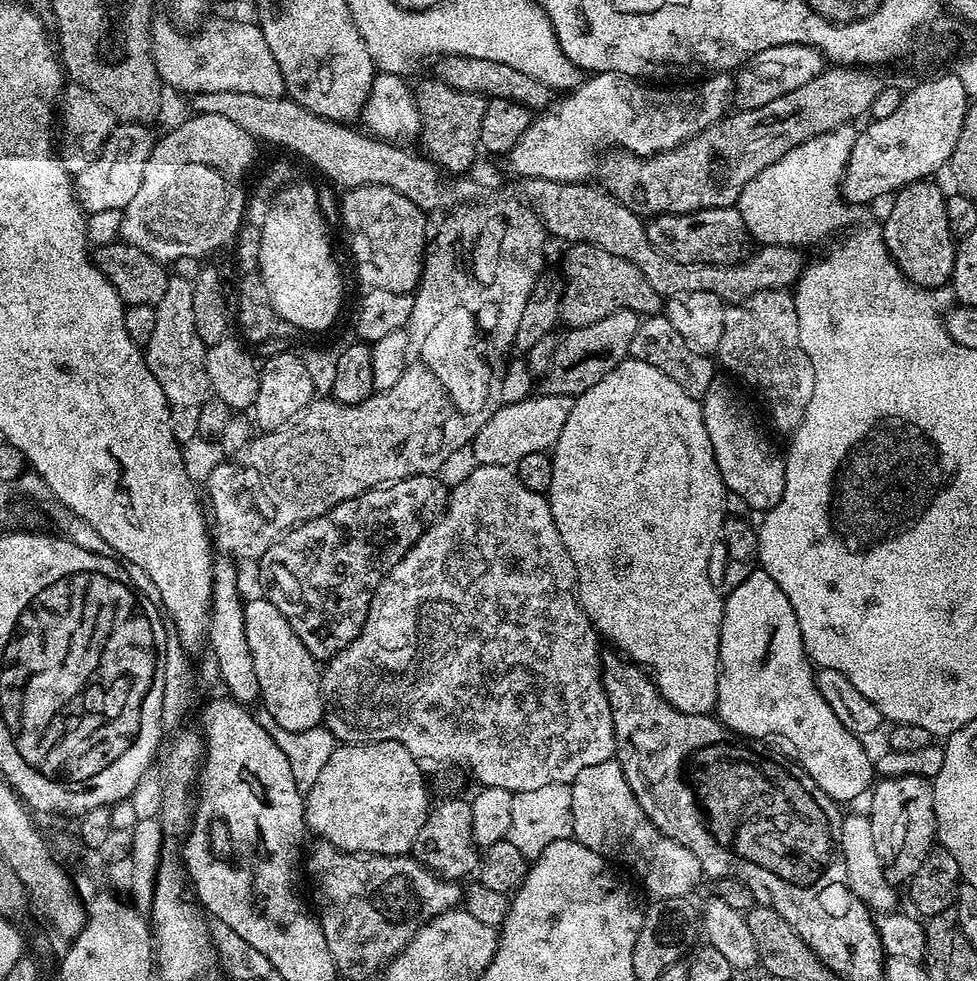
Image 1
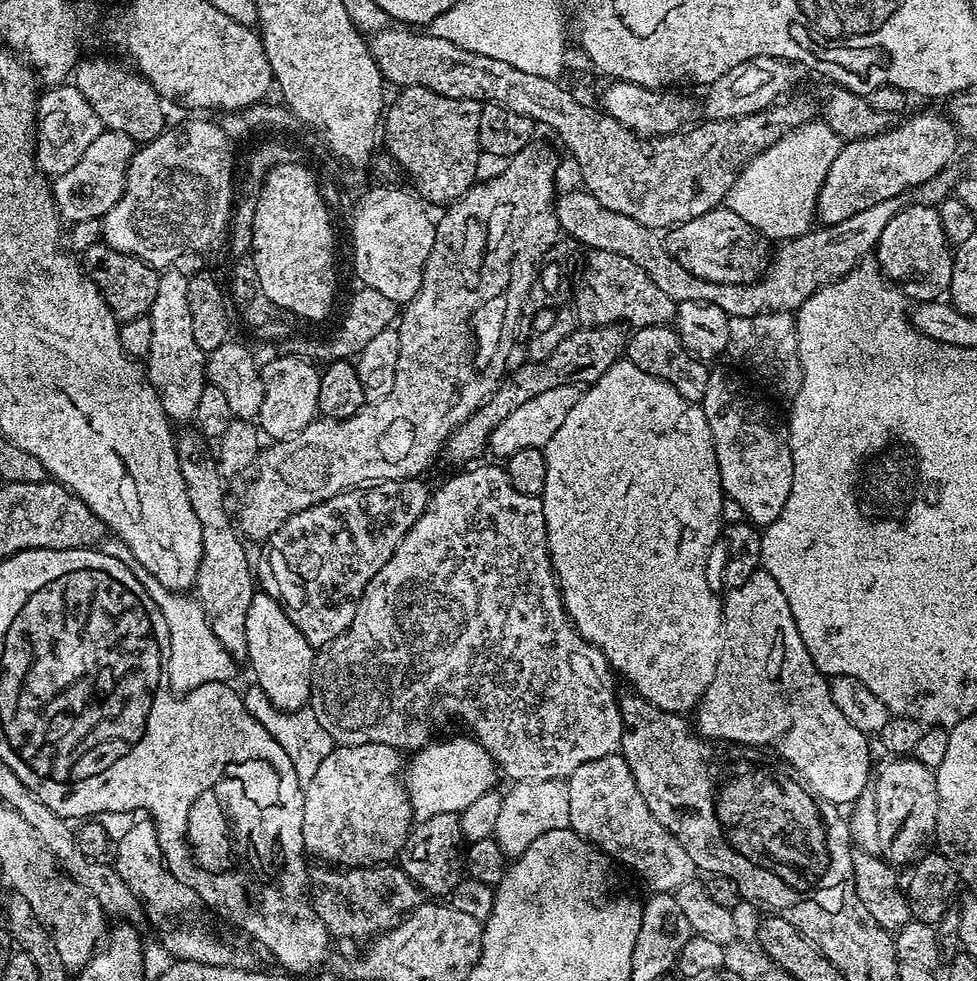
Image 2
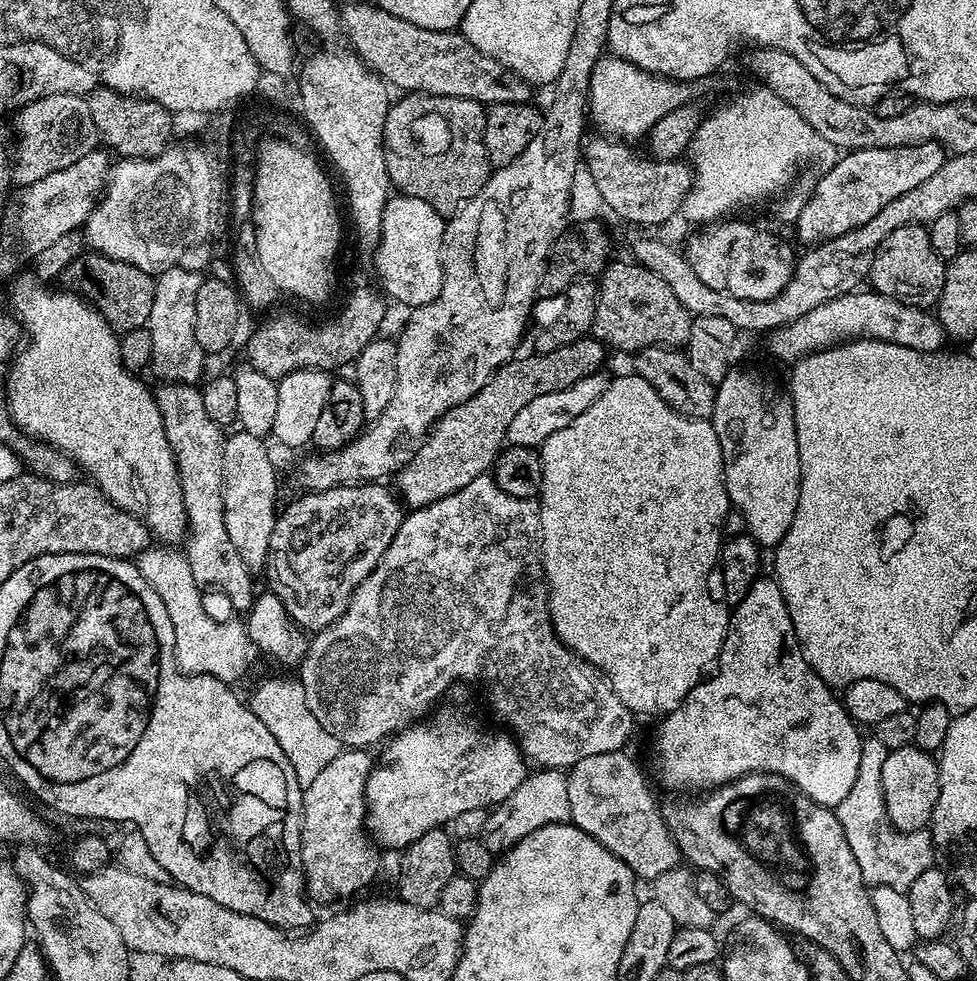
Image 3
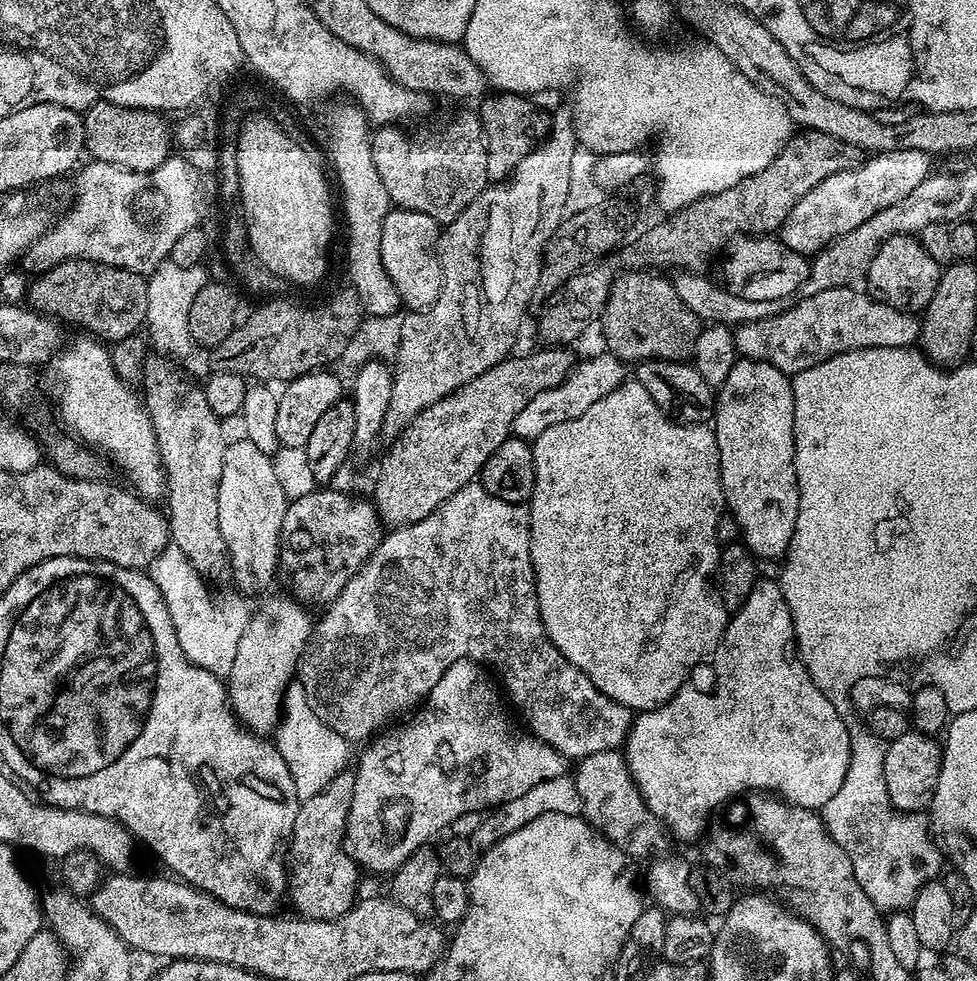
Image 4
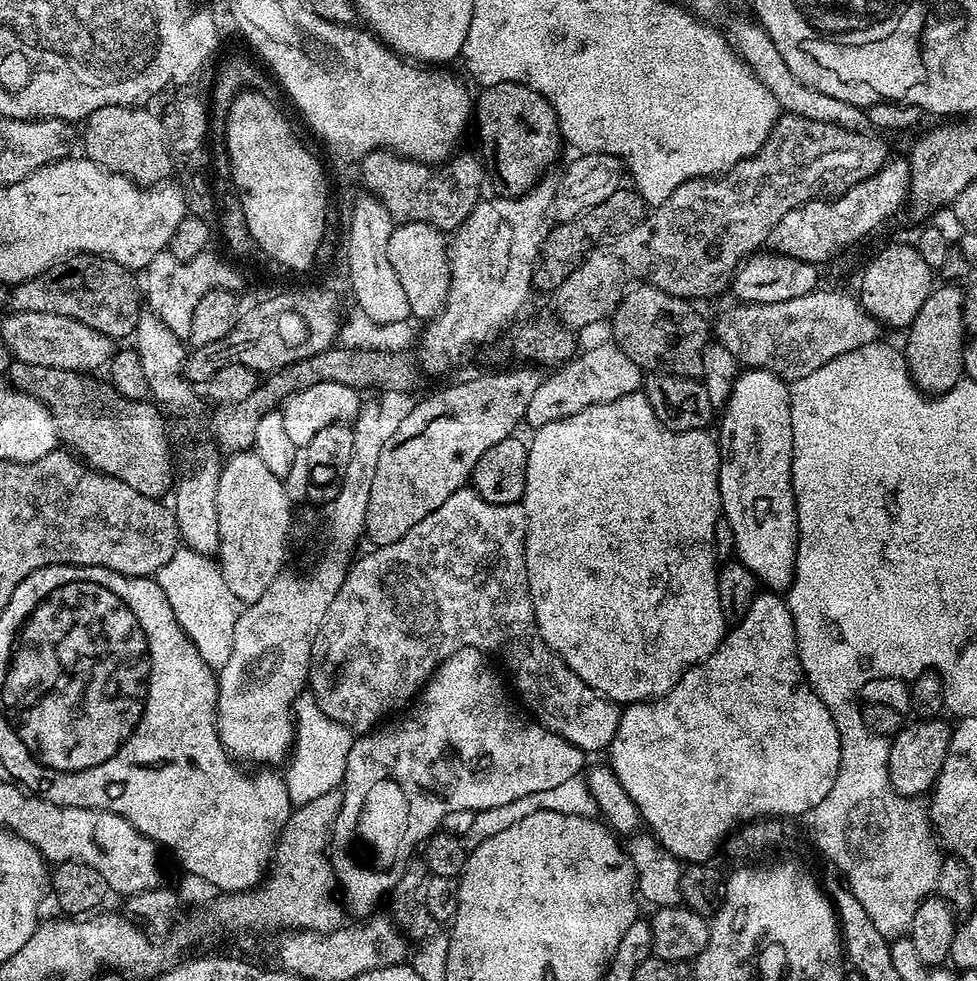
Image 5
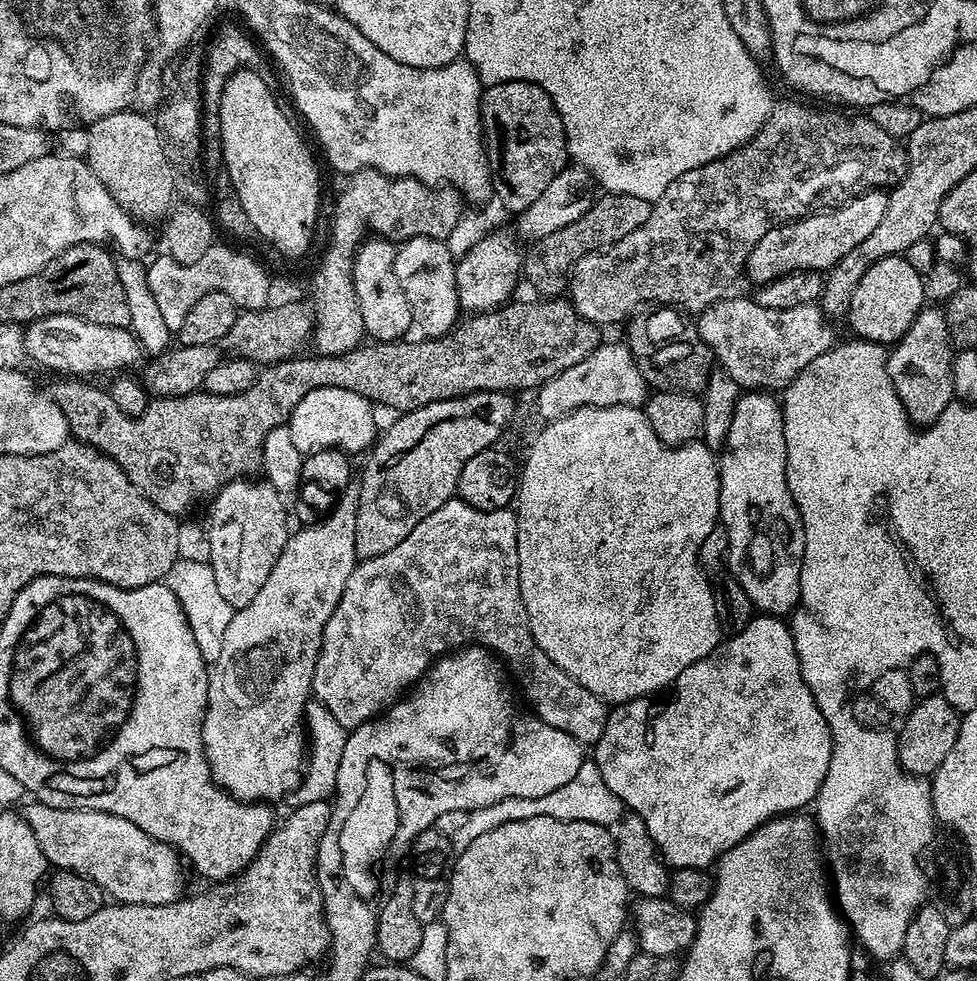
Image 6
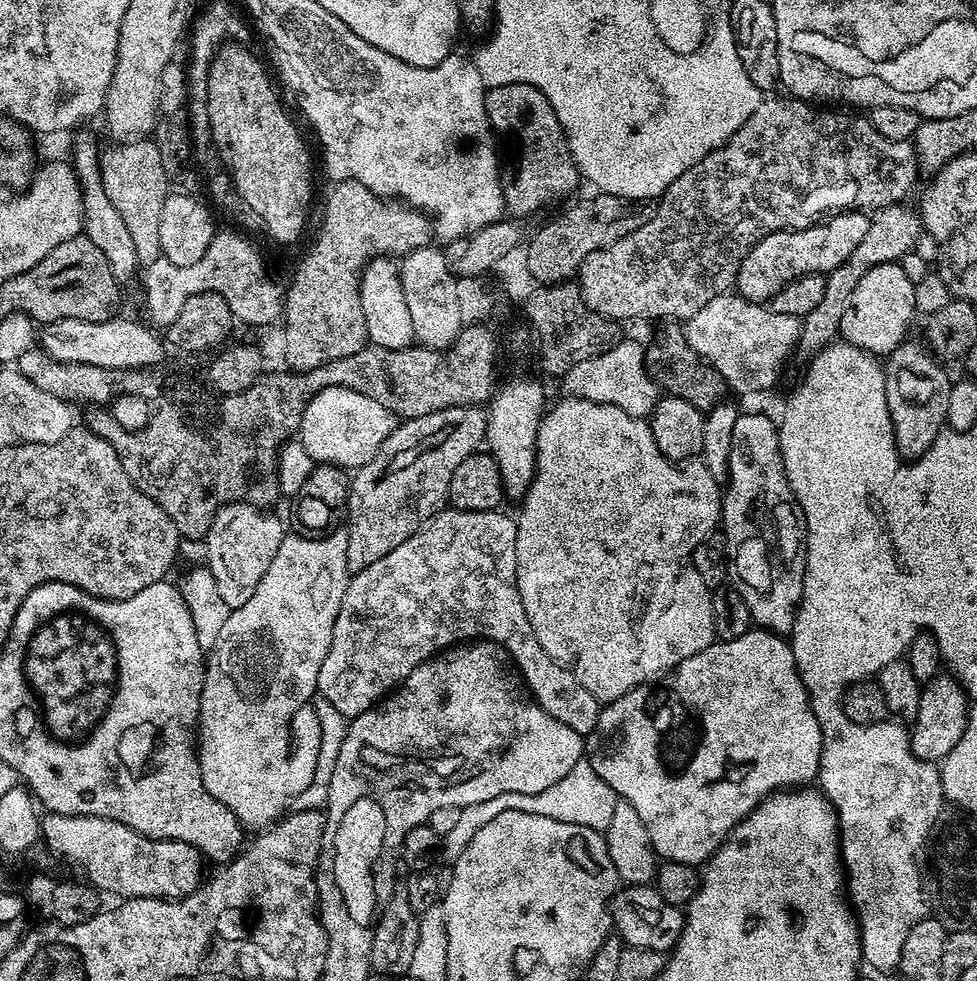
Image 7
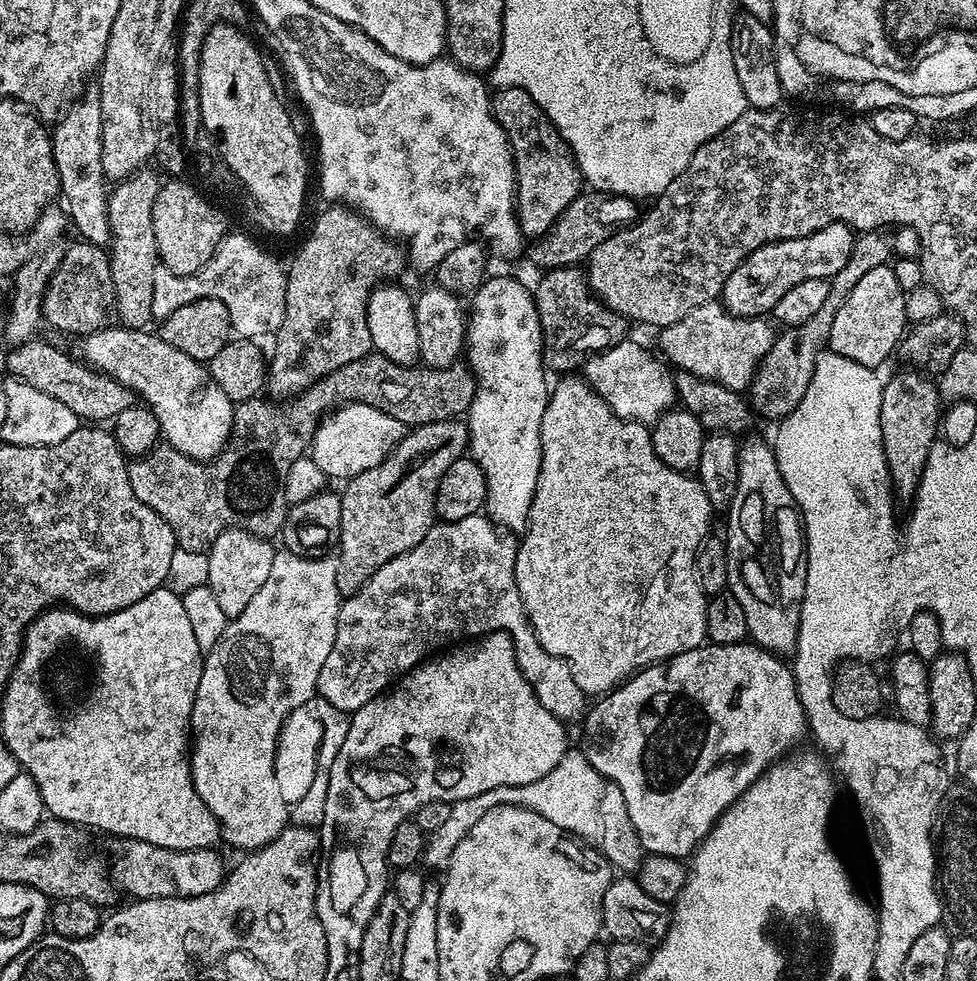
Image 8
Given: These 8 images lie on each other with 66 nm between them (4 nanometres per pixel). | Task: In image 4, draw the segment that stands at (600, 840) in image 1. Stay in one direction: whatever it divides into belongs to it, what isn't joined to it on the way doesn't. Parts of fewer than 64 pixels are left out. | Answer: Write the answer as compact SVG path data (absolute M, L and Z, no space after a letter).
M598 750L598 754L590 754L584 756L575 765L574 779L578 786L578 798L580 799L580 810L585 820L601 832L605 838L614 846L618 846L618 850L622 850L627 856L631 856L633 861L647 861L649 858L655 857L656 852L663 846L666 841L666 829L660 823L659 818L652 813L646 806L646 802L642 798L642 794L638 790L638 786L634 782L634 778L628 769L628 763L624 760L624 753L620 750Z

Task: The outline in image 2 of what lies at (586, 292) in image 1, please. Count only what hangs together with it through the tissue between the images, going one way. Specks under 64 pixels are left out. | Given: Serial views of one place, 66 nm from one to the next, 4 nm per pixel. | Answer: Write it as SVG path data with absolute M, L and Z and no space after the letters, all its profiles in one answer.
M589 251L588 255L588 288L592 291L592 300L596 303L597 323L610 326L629 324L632 330L641 328L658 328L668 326L675 321L677 301L670 298L634 262L625 260L622 254L613 252Z

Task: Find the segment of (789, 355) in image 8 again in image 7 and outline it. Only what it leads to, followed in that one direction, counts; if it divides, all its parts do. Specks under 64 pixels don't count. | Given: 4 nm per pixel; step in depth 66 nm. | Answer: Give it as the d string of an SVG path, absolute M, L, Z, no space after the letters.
M893 202L881 207L871 217L862 242L858 242L858 246L852 251L850 258L846 258L846 262L842 262L842 266L838 266L834 271L824 276L826 294L822 298L822 302L818 302L818 306L814 306L812 313L803 321L798 345L799 355L804 355L804 358L814 357L827 344L831 344L837 339L842 314L846 310L846 302L850 302L850 294L854 294L858 282L862 282L866 270L879 264L898 262L907 252L915 249L922 233L920 214L919 211L912 209L911 212L910 209L903 208L904 206L903 203Z

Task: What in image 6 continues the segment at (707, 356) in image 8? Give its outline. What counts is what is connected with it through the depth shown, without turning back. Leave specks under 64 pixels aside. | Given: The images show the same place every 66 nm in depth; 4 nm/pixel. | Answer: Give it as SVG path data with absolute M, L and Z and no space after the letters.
M736 296L717 300L709 308L705 308L698 316L698 327L702 342L712 349L714 360L728 376L734 378L734 382L740 384L744 390L783 390L814 362L826 350L830 350L837 343L838 337L832 329L833 321L824 315L819 303L806 306L790 306L790 310L770 310L762 306L754 298L743 300Z

